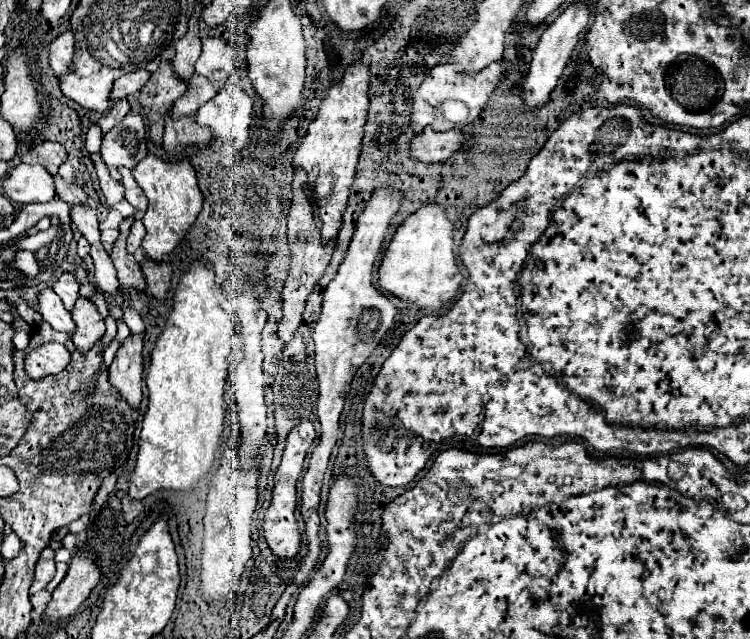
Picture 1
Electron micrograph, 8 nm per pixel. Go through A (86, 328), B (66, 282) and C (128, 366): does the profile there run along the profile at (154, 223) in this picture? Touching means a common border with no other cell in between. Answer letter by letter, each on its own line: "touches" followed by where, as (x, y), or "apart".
A: apart
B: apart
C: apart

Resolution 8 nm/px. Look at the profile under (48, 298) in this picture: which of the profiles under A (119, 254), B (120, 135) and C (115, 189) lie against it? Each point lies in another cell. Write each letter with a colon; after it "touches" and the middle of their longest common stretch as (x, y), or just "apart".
A: apart
B: apart
C: apart

